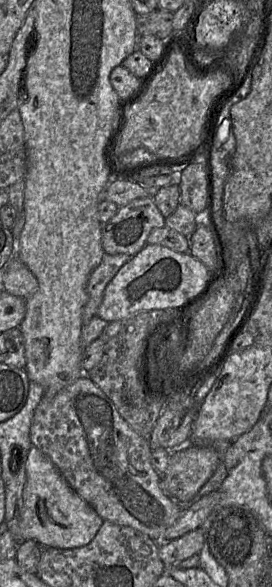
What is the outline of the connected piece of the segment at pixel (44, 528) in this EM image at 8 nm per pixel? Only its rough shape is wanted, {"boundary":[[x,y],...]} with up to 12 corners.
{"boundary":[[31,446],[19,544],[73,549],[103,519]]}

